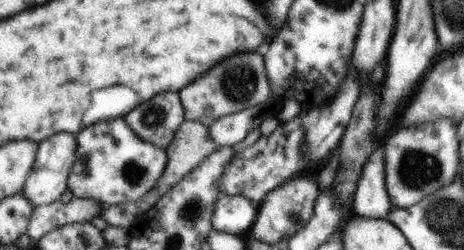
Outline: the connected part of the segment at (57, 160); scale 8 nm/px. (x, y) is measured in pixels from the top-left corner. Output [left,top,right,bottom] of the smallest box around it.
[24,134,79,205]

